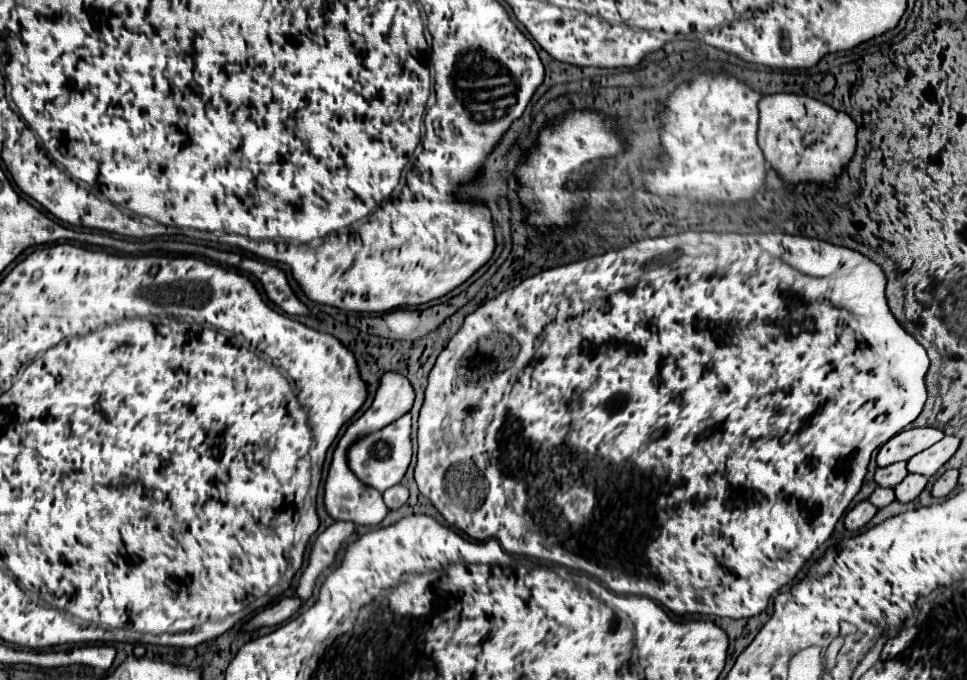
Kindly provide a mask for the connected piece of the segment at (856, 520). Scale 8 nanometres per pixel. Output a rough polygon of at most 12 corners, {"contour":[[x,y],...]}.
{"contour":[[868,500],[846,514],[846,530],[858,530],[874,518],[876,508]]}

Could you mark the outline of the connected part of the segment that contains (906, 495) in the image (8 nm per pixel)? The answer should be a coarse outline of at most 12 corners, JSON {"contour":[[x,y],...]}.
{"contour":[[908,474],[896,488],[896,500],[912,502],[928,478]]}

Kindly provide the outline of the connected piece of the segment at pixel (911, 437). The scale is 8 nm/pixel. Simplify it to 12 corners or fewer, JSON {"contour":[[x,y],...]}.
{"contour":[[940,428],[904,430],[880,448],[876,464],[908,462],[944,438]]}

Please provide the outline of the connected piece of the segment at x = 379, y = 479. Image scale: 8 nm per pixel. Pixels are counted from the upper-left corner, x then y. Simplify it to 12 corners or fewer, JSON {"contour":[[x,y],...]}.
{"contour":[[410,414],[348,452],[356,478],[380,492],[412,458]]}

